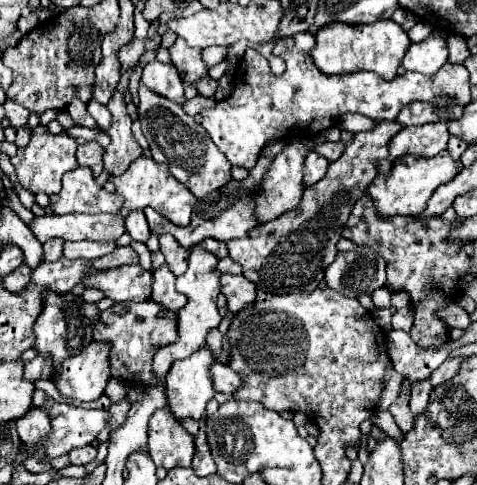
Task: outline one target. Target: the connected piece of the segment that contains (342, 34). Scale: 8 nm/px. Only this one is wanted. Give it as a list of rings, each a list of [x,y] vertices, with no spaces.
[[[391,19],[375,21],[371,25],[355,25],[355,27],[345,23],[335,23],[323,27],[315,37],[317,37],[317,45],[311,55],[319,71],[327,75],[373,71],[387,81],[391,81],[397,75],[397,67],[411,45],[407,33]]]

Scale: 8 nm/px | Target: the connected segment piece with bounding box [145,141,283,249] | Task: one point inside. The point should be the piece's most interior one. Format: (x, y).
(229, 213)

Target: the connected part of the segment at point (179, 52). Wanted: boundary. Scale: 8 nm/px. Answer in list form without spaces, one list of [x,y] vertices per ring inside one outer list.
[[[180,37],[169,47],[171,63],[183,73],[185,83],[193,87],[197,87],[199,79],[203,79],[209,73],[209,67],[203,63],[201,53],[201,49],[189,47]]]

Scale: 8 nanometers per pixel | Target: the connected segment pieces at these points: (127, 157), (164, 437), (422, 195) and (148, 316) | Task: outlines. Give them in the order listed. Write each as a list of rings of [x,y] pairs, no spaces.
[[[115,89],[113,97],[109,99],[107,109],[111,111],[113,121],[111,121],[111,127],[105,131],[111,137],[111,145],[105,149],[105,157],[103,157],[105,169],[99,177],[96,177],[96,182],[101,187],[109,177],[115,177],[127,171],[127,167],[143,153],[143,149],[139,147],[139,143],[131,133],[131,117],[125,109],[125,95],[119,89]]]
[[[169,407],[155,411],[149,419],[149,455],[157,467],[189,467],[195,445],[193,435],[171,415]]]
[[[445,149],[439,155],[429,157],[429,159],[415,157],[415,155],[405,155],[405,157],[399,157],[393,163],[391,175],[387,179],[377,177],[367,187],[367,193],[377,203],[379,215],[387,215],[387,217],[393,217],[393,215],[419,215],[427,209],[427,201],[433,195],[433,191],[439,185],[449,183],[457,173],[459,173],[459,161],[455,161],[451,157],[449,149]]]
[[[147,299],[147,301],[131,301],[131,303],[117,303],[107,311],[101,311],[99,321],[95,323],[93,339],[105,341],[111,345],[109,349],[109,363],[111,363],[111,377],[121,379],[129,387],[147,387],[151,383],[159,385],[161,381],[153,377],[151,363],[153,355],[159,347],[171,345],[179,333],[177,333],[179,317],[175,311],[167,311],[165,307],[159,307],[159,303]]]

